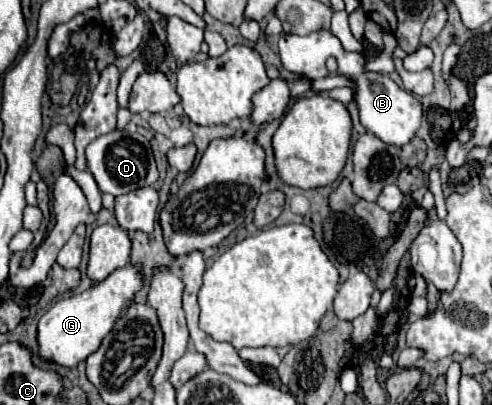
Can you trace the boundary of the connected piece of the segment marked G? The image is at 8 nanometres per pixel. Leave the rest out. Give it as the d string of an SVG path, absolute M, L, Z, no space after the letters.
M125 265L115 269L105 281L89 287L87 291L57 301L41 319L39 319L39 345L41 357L55 361L65 367L75 367L85 361L93 351L99 349L103 337L119 321L125 307L133 303L135 293L143 287L143 275L139 265Z

